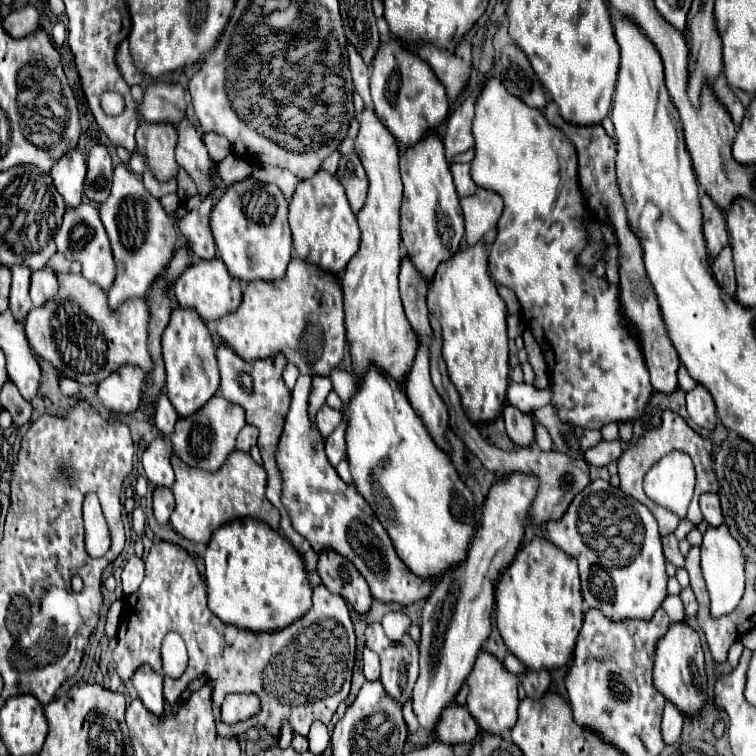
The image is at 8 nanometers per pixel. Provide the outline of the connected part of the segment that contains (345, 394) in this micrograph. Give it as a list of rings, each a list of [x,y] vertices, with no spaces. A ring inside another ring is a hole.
[[[336,367],[332,373],[330,373],[330,381],[332,381],[332,389],[342,397],[342,401],[344,403],[348,403],[348,399],[352,397],[352,393],[354,393],[354,389],[356,389],[356,379],[350,375],[350,373],[346,373],[344,369],[340,369],[340,367]]]

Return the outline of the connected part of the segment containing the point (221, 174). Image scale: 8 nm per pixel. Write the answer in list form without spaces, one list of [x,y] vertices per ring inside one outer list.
[[[228,155],[226,159],[222,159],[220,163],[216,163],[214,167],[214,177],[218,177],[226,187],[230,187],[232,183],[238,183],[242,179],[246,179],[252,171],[252,165],[236,155]]]

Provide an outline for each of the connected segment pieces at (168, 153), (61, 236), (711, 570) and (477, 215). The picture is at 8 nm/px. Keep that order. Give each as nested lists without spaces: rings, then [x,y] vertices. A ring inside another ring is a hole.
[[[142,121],[136,131],[136,145],[138,153],[148,157],[148,167],[160,181],[176,177],[178,171],[178,163],[174,161],[176,125]]]
[[[82,203],[74,209],[66,209],[64,221],[62,221],[58,235],[56,235],[56,245],[64,257],[68,257],[70,261],[78,261],[82,265],[82,275],[88,281],[92,281],[92,283],[100,285],[104,291],[108,291],[108,287],[112,285],[114,275],[116,275],[116,265],[112,259],[108,235],[104,231],[102,221],[100,221],[100,213],[92,203]]]
[[[726,523],[708,527],[702,543],[702,573],[710,593],[710,613],[714,619],[732,613],[744,595],[744,553],[738,541],[730,535]]]
[[[478,189],[476,195],[460,199],[460,205],[466,221],[466,245],[474,245],[486,231],[498,227],[504,201],[494,191]]]

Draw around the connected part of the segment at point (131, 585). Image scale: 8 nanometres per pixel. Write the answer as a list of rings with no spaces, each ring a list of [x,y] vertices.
[[[132,555],[124,569],[122,569],[122,589],[124,589],[124,595],[130,595],[134,593],[140,583],[144,579],[144,559],[138,557],[138,555]]]

